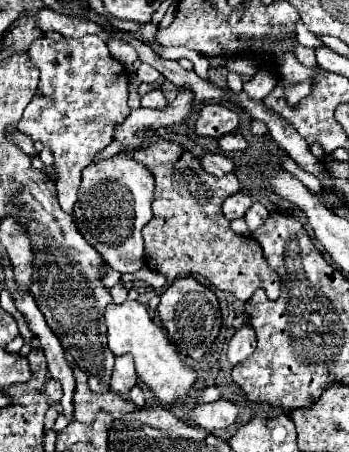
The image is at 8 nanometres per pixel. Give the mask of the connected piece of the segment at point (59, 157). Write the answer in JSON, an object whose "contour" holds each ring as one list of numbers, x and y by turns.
{"contour":[[98,35,60,41,42,37,32,41,28,57,42,73,36,95,18,121,18,131,52,151,58,201,66,213,72,213,80,171,94,161,96,153,112,143,114,129,122,125,132,111,128,107,128,71,110,55]]}

